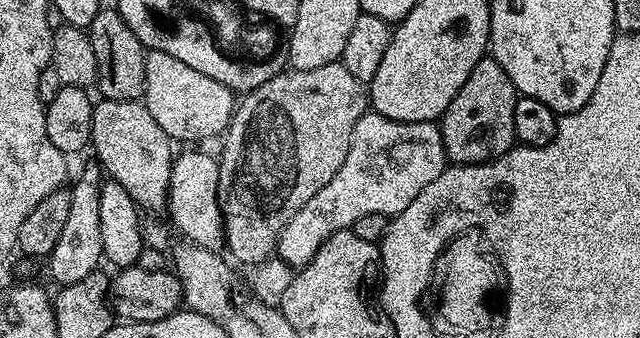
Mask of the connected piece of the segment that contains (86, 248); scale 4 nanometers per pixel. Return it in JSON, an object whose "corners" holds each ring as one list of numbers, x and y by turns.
{"corners":[[90,163,79,173,75,186,70,186,71,202,69,215,65,219,65,227,57,239,57,247,53,247,50,257,46,258,45,265,56,281,56,286,81,283,89,274,100,268,99,261,104,260,101,247,101,169,98,164]]}

